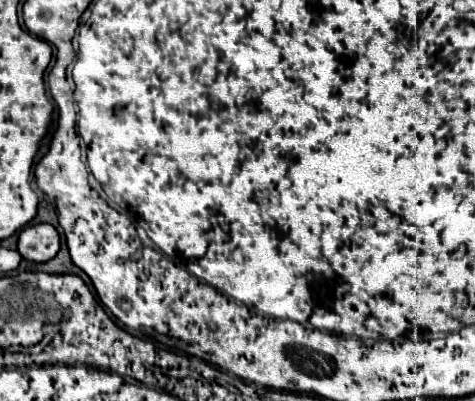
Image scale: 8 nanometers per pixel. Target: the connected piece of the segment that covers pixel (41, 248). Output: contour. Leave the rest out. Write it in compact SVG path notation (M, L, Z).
M30 225L18 235L18 253L26 261L46 263L60 249L60 235L52 225Z

